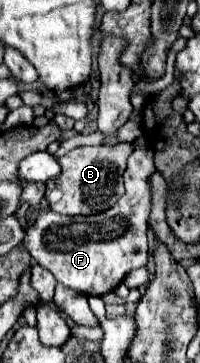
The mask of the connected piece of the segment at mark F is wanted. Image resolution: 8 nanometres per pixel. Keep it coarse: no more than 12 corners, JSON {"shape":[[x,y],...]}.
{"shape":[[150,146],[106,212],[42,212],[24,246],[58,282],[112,292],[148,260]]}

